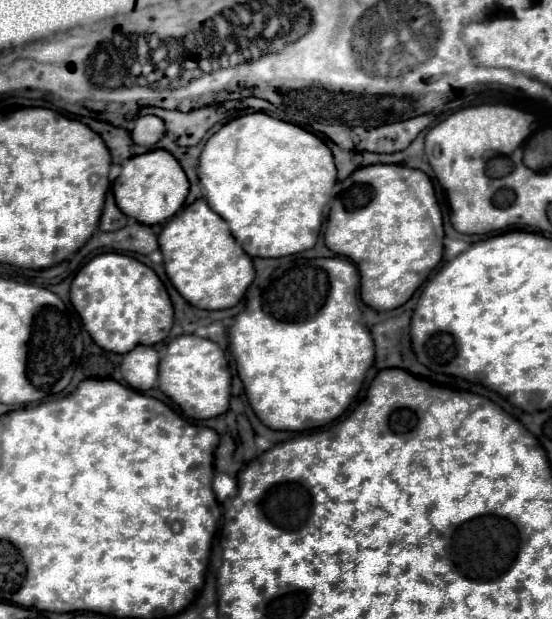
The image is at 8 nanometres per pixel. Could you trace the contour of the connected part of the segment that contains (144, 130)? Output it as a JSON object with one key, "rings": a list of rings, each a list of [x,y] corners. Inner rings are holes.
{"rings":[[[146,115],[146,117],[138,117],[136,119],[136,127],[132,131],[132,139],[136,145],[148,147],[152,149],[166,133],[166,125],[162,119],[154,117],[154,115]]]}

